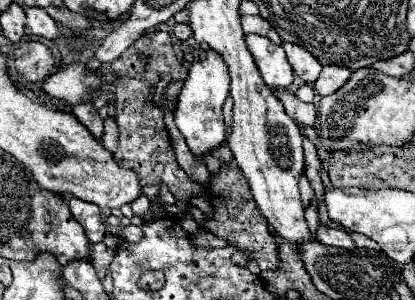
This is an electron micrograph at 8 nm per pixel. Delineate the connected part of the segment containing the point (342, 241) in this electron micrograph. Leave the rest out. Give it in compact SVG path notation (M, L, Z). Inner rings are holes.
M321 226L319 232L317 232L317 240L321 240L327 246L339 246L339 248L345 248L345 250L355 248L355 242L351 240L351 236L343 230L337 230L337 228Z

